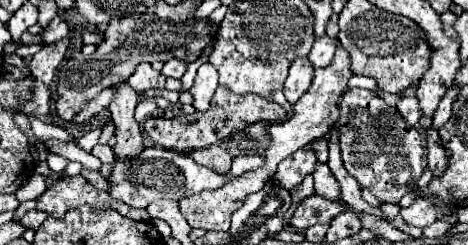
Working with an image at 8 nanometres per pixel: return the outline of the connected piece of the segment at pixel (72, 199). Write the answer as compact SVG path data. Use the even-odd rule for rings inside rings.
M68 176L60 180L58 186L48 188L38 198L36 208L54 218L64 218L64 214L70 208L78 208L82 204L90 204L94 208L114 208L122 216L128 216L130 220L150 220L150 214L146 210L136 210L132 206L126 206L124 202L112 200L104 190L94 188L82 176Z

